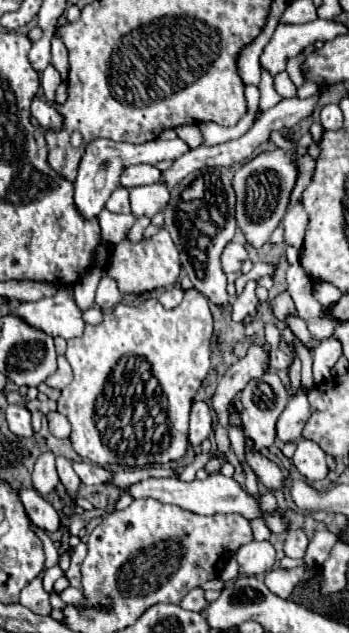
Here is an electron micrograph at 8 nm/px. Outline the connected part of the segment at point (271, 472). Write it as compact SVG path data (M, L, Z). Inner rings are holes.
M245 442L245 456L249 466L253 468L253 472L257 474L257 478L267 486L267 488L279 488L283 482L283 472L277 464L273 464L271 460L267 460L263 454L251 454L249 452L251 442Z

